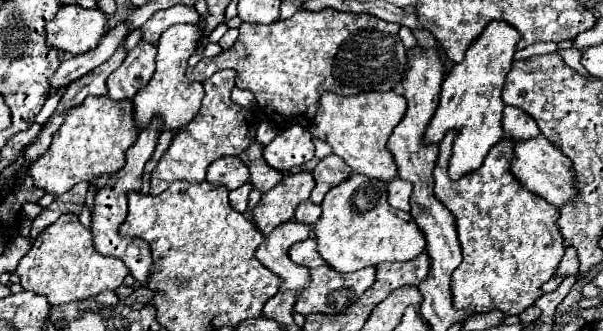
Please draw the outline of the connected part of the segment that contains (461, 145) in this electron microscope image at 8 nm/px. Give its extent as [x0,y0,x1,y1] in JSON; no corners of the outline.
[425,22,519,178]

